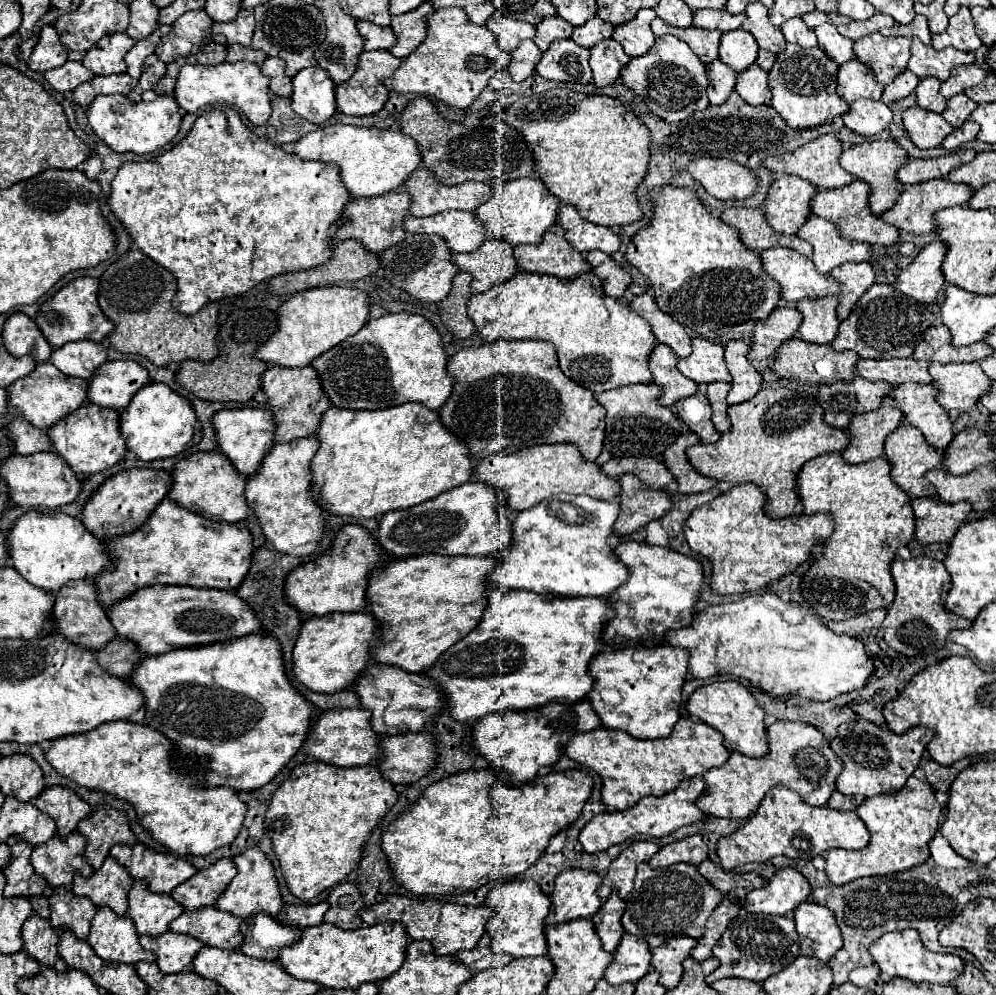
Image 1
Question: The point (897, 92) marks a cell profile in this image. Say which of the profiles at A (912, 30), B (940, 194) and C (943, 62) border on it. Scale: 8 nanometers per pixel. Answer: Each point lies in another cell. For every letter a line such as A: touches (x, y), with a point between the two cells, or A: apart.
A: apart
B: apart
C: touches (914, 73)

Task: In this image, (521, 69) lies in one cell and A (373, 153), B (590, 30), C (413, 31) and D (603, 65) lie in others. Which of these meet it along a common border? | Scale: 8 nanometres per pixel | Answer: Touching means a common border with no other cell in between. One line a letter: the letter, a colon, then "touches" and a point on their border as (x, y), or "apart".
A: apart
B: apart
C: apart
D: apart

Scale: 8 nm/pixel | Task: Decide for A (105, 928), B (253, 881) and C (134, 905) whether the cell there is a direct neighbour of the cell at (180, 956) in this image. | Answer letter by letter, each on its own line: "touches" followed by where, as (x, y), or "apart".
A: touches (147, 949)
B: apart
C: touches (154, 936)

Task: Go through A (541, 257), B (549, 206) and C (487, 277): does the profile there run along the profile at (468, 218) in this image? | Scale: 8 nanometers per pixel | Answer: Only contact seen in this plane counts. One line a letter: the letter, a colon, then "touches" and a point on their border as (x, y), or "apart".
A: apart
B: touches (480, 222)
C: touches (471, 250)

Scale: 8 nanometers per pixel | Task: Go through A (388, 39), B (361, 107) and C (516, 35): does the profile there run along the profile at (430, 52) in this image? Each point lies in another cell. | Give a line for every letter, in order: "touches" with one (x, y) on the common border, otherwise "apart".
A: apart
B: touches (390, 76)
C: touches (495, 37)

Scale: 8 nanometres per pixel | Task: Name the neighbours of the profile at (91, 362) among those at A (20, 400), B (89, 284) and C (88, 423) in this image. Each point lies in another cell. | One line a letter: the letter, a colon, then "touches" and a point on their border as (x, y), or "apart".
A: touches (66, 374)
B: touches (79, 340)
C: apart

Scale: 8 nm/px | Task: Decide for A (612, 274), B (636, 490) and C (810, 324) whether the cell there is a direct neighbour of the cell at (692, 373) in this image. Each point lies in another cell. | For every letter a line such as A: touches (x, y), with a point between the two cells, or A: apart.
A: apart
B: apart
C: apart

